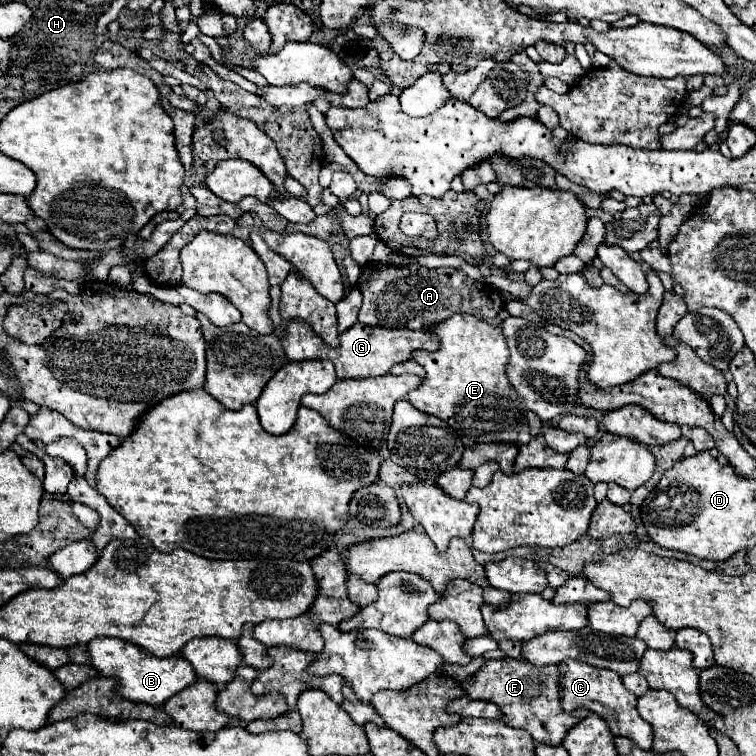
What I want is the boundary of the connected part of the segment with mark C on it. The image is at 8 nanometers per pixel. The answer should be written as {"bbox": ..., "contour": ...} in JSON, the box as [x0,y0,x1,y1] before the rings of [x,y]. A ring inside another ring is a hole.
{"bbox":[559,660,653,750],"contour":[[[565,660],[563,664],[559,664],[559,700],[565,712],[573,712],[577,708],[589,708],[609,724],[615,736],[625,736],[633,740],[641,750],[651,750],[653,728],[639,716],[637,696],[623,686],[621,676],[615,674],[613,670],[593,668],[579,660]]]}

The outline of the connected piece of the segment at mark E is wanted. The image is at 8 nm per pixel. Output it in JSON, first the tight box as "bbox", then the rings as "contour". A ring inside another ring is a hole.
{"bbox":[407,314,531,446],"contour":[[[455,314],[449,320],[431,326],[431,330],[439,336],[441,348],[437,352],[413,352],[411,358],[425,368],[427,376],[423,384],[407,396],[407,400],[417,410],[445,420],[453,430],[461,430],[465,446],[479,442],[527,444],[531,436],[525,404],[505,372],[509,348],[499,326],[487,324],[471,314]]]}

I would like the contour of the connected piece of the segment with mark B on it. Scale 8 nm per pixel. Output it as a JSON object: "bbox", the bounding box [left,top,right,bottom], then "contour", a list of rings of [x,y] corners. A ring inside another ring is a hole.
{"bbox":[89,638,197,706],"contour":[[[99,638],[89,642],[89,656],[91,656],[91,666],[99,670],[103,676],[119,680],[119,690],[117,694],[133,700],[133,702],[145,702],[153,706],[165,704],[171,696],[177,692],[185,690],[197,680],[197,674],[193,666],[181,658],[181,654],[175,654],[175,658],[151,658],[147,650],[139,650],[131,642],[123,642],[119,638]]]}

